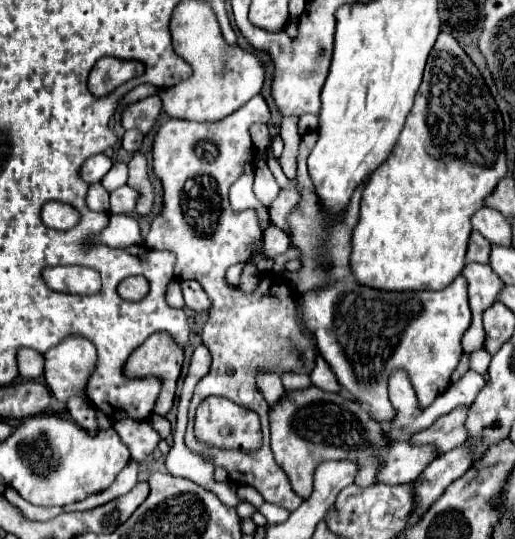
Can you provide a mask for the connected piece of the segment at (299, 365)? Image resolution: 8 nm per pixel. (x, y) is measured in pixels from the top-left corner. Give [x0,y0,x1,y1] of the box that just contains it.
[143,95,317,511]

